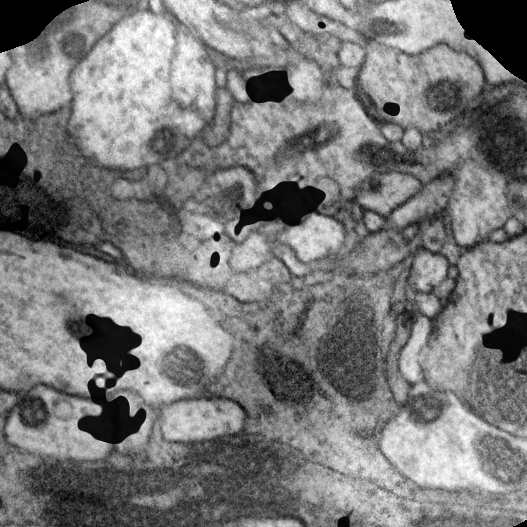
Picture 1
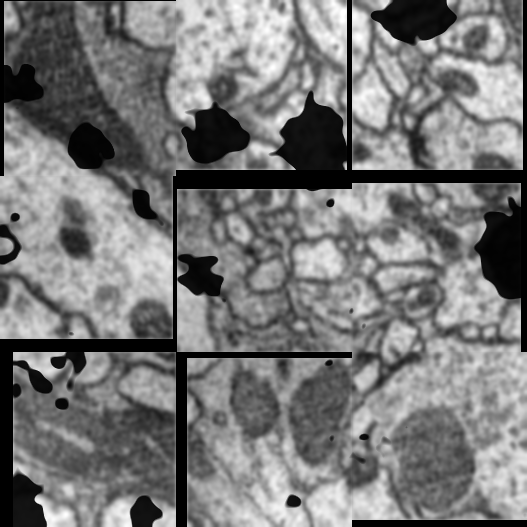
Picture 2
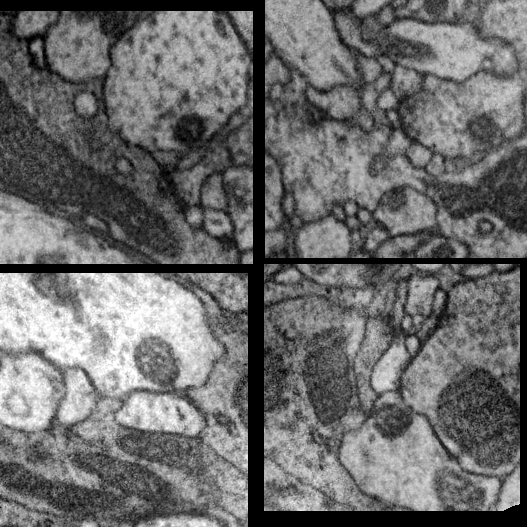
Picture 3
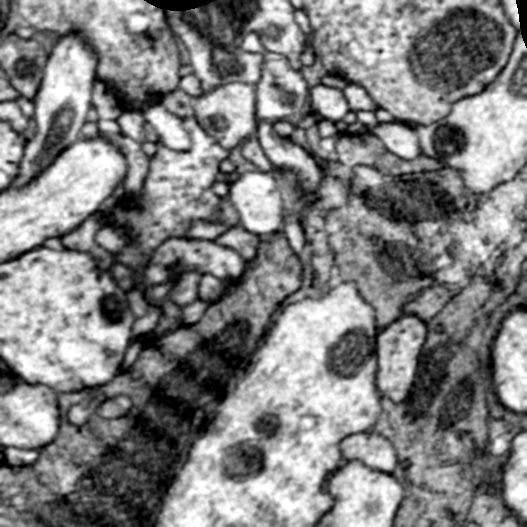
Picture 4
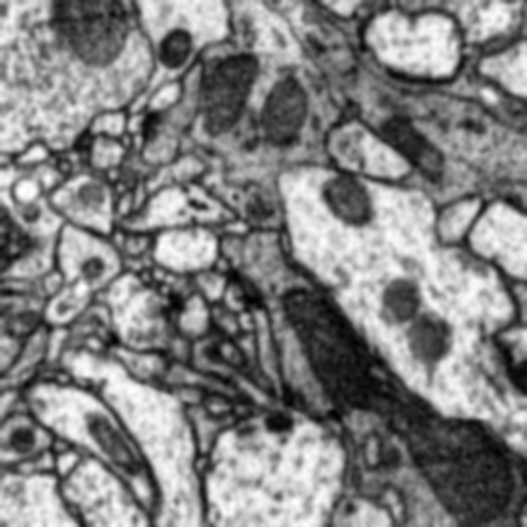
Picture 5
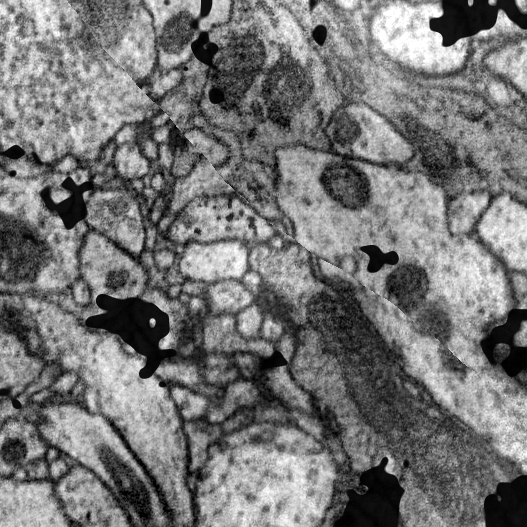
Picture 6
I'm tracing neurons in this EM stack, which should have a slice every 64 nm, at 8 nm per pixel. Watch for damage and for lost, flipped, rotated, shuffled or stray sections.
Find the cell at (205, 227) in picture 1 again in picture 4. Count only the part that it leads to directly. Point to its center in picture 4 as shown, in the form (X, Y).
(210, 289)

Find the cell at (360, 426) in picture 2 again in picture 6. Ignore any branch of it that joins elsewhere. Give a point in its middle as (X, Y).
(162, 85)

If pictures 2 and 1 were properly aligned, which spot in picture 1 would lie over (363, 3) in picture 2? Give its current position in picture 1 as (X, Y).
(256, 0)

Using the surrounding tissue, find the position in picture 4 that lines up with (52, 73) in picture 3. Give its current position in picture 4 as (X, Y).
(46, 446)

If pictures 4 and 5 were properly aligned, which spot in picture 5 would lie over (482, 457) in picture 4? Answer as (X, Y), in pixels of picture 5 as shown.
(492, 107)

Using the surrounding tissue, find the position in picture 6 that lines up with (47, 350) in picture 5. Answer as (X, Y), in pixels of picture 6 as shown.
(77, 362)

